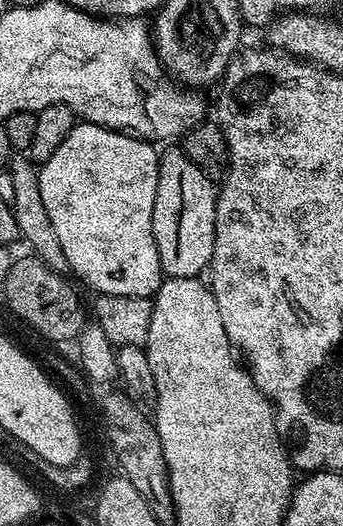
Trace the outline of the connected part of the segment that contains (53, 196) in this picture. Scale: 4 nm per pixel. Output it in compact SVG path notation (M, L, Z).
M80 121L70 129L70 133L66 133L66 141L62 141L62 145L58 145L58 149L54 149L54 157L50 157L50 161L46 161L39 168L42 201L46 205L46 213L50 217L50 222L54 224L54 233L62 244L62 253L66 253L66 261L70 261L72 266L71 274L77 275L82 282L89 283L94 289L93 292L101 295L129 295L130 297L152 299L156 290L160 288L162 272L158 257L158 245L154 241L152 218L154 217L154 197L158 193L158 169L160 168L161 152L155 151L152 147L155 146L149 140L137 139L131 133L111 131L109 127L103 127L97 123Z

